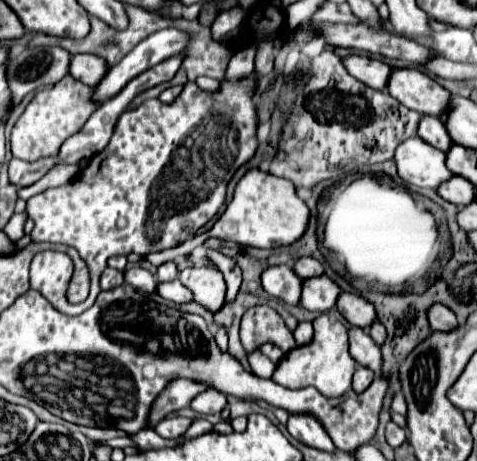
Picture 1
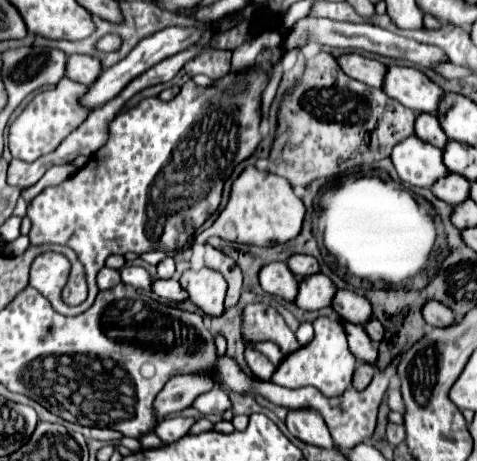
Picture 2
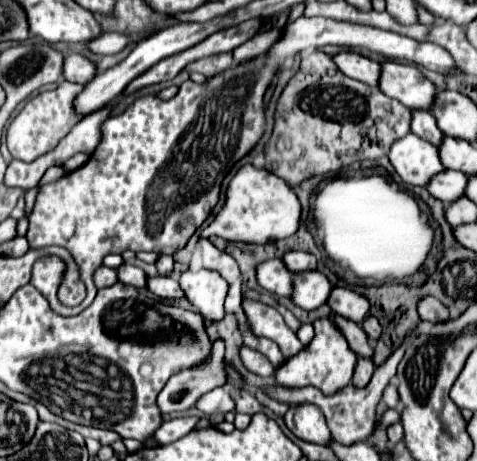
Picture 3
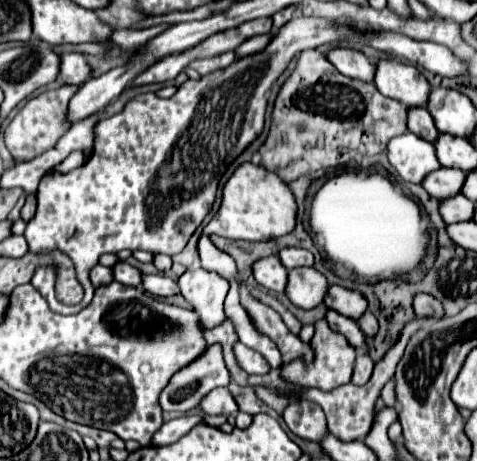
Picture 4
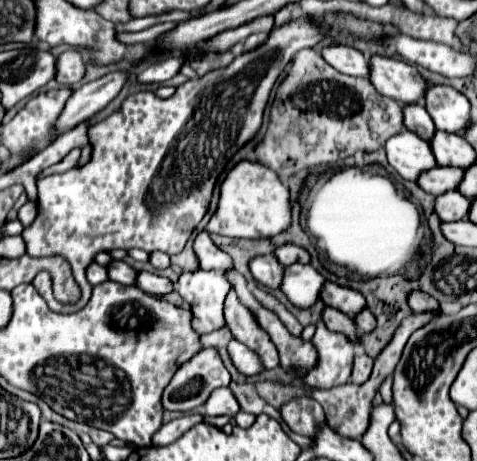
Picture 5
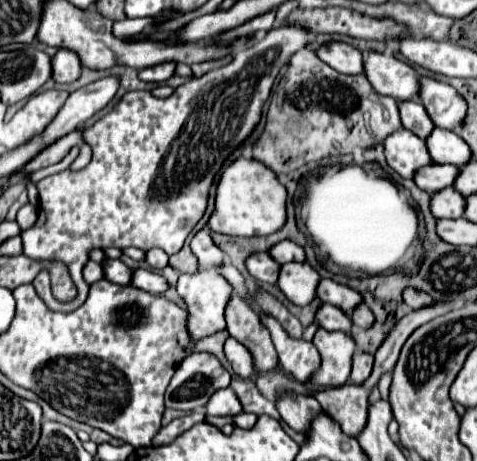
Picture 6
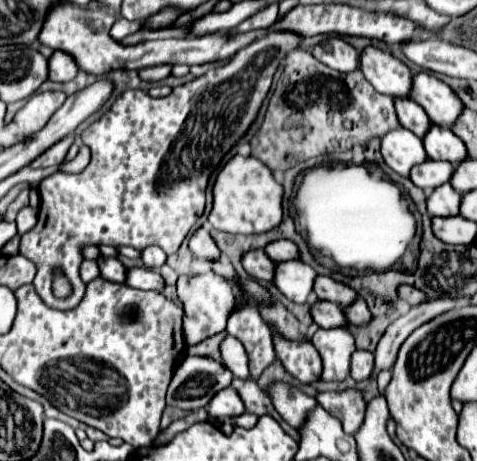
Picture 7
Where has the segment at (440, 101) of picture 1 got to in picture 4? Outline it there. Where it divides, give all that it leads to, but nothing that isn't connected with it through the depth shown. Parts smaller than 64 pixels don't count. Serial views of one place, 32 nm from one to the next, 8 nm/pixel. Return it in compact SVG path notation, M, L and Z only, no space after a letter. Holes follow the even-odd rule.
M390 58L376 60L374 86L380 94L402 102L404 106L426 106L430 84L416 66Z

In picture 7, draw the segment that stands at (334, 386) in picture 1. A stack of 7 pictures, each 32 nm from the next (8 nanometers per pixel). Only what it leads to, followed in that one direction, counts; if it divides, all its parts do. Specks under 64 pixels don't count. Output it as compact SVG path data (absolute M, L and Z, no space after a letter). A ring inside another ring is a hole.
M320 328L312 336L312 344L316 346L324 362L322 370L324 382L344 380L350 374L350 356L356 350L356 346L354 336L350 334L348 328L330 328L330 330Z

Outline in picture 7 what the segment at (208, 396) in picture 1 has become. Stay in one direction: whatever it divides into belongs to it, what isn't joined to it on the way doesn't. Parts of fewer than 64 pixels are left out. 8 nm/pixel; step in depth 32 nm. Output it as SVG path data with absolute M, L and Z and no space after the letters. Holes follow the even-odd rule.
M228 386L226 390L220 390L208 404L208 414L212 418L236 418L244 412L246 412L244 402L232 386Z

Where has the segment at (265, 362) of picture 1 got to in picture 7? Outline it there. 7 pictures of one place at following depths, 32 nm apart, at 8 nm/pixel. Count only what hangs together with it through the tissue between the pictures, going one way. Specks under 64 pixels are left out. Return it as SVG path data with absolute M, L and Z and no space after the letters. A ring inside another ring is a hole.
M226 336L220 342L220 354L222 354L224 366L228 370L232 370L236 378L246 378L248 376L248 360L246 360L246 354L242 350L242 344L236 338Z

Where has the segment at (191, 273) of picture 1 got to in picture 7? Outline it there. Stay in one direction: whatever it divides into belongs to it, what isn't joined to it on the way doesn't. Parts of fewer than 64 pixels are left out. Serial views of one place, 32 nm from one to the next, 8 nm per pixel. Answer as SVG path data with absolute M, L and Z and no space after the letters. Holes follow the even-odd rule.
M206 272L194 278L188 276L180 276L178 278L178 298L184 304L184 340L186 346L194 346L214 334L220 334L226 330L226 322L228 316L236 310L236 300L232 296L232 288L228 288L228 284L224 284L224 278L220 278L214 272Z

